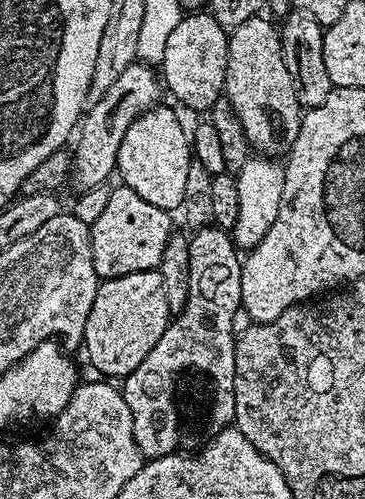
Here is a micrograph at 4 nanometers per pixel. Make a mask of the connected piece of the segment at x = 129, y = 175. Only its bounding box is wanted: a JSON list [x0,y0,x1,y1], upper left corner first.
[117,105,192,213]

